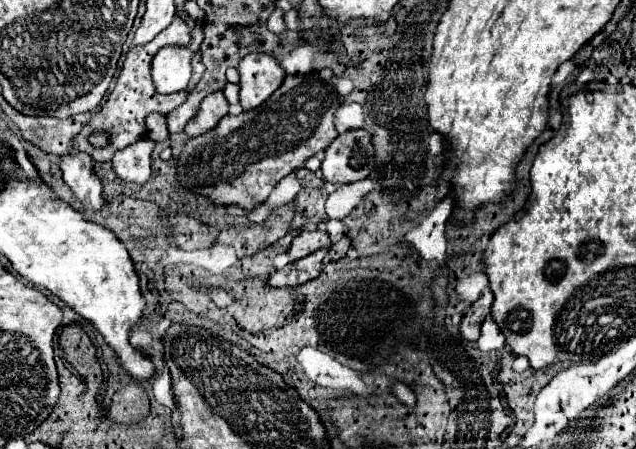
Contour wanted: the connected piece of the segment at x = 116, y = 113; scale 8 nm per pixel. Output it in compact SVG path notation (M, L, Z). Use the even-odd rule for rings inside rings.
M175 19L167 29L163 29L153 41L145 43L145 45L139 45L139 47L131 47L129 53L127 53L127 59L125 59L125 65L121 69L121 75L117 77L115 81L115 87L113 91L109 93L107 97L107 103L101 107L101 111L97 115L91 117L91 121L87 125L83 125L81 133L73 139L73 147L79 149L79 151L85 151L89 153L95 161L111 161L115 151L119 149L125 149L127 145L143 139L143 133L147 133L147 127L145 127L145 119L147 115L151 113L159 113L159 115L169 115L173 109L177 109L185 99L187 99L187 91L181 91L181 93L175 93L175 95L161 95L157 93L155 89L155 83L151 79L151 61L155 57L155 53L167 45L177 45L177 47L185 47L191 43L191 29L189 25L183 21L183 19ZM95 129L107 129L109 135L111 135L111 145L105 147L105 149L95 149L89 141L87 141L87 135L93 133Z

